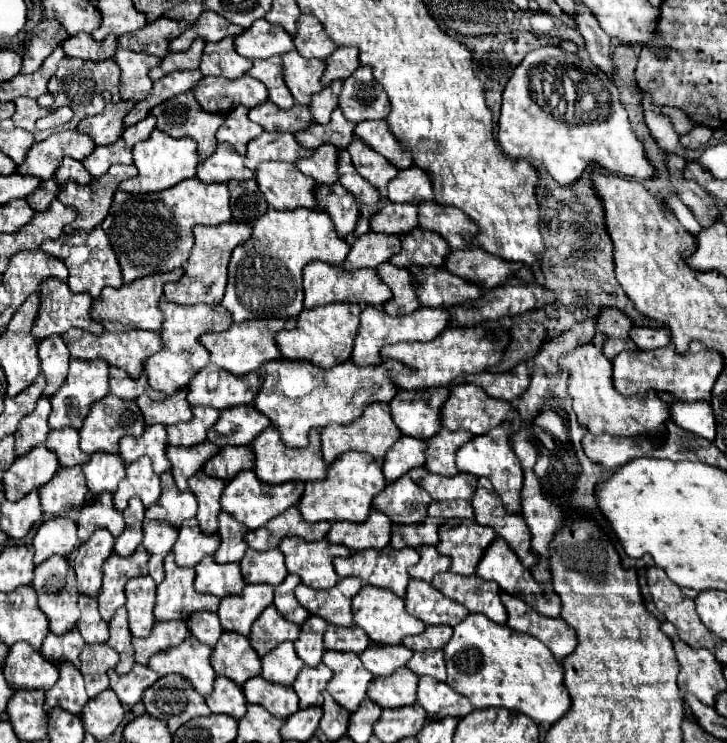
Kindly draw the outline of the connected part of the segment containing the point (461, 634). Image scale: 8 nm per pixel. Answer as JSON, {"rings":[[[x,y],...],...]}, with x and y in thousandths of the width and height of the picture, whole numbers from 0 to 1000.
{"rings":[[[645,825],[626,847],[620,863],[609,871],[615,892],[615,919],[634,935],[645,938],[653,954],[695,952],[730,965],[736,973],[763,973],[785,952],[785,938],[774,919],[774,898],[761,879],[728,852],[714,852],[686,841],[662,825]]]}

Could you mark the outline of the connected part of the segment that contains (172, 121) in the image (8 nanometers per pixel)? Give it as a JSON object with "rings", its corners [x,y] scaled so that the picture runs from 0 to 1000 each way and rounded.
{"rings":[[[249,125],[205,149],[216,160],[216,174],[232,179],[235,184],[263,184],[271,190],[271,203],[276,214],[293,209],[298,198],[296,176],[304,171],[307,155],[282,152],[268,136],[265,125]]]}

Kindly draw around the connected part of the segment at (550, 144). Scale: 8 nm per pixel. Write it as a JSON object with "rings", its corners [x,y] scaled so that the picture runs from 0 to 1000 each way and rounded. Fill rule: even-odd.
{"rings":[[[744,63],[739,69],[730,69],[722,74],[722,79],[708,90],[703,106],[695,114],[692,122],[692,139],[689,139],[689,157],[686,157],[686,195],[703,214],[739,214],[750,222],[750,227],[758,233],[758,238],[769,249],[785,249],[791,246],[805,225],[810,219],[821,219],[840,233],[849,236],[865,236],[876,241],[893,241],[898,238],[898,225],[893,222],[882,190],[873,184],[873,179],[865,171],[862,152],[854,144],[853,127],[842,106],[836,106],[827,98],[831,118],[839,128],[835,137],[824,137],[824,155],[814,159],[813,166],[802,168],[785,168],[780,163],[763,160],[758,152],[747,149],[733,131],[728,117],[728,98],[730,93],[744,90],[744,85],[752,85],[761,79],[763,63]]]}

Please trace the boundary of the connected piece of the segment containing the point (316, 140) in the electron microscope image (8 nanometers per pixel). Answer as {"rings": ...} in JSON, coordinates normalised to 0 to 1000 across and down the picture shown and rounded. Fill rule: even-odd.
{"rings":[[[461,147],[450,168],[428,168],[422,174],[422,182],[431,182],[431,190],[414,190],[414,195],[422,201],[433,201],[442,192],[455,192],[475,201],[486,187],[486,174],[488,168],[475,160],[469,147]]]}

